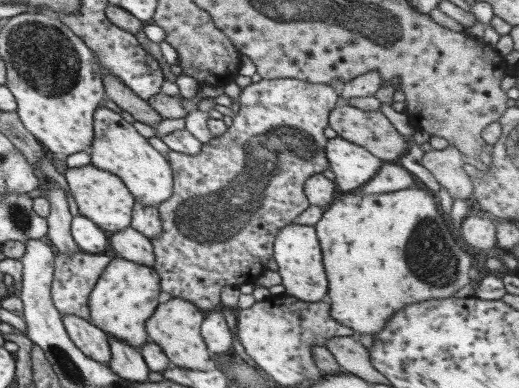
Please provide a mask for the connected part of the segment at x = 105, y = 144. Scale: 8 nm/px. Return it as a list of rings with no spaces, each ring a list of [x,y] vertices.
[[[99,105],[93,111],[93,132],[91,145],[87,150],[91,157],[89,164],[117,175],[135,202],[157,207],[171,196],[173,175],[169,163],[118,112]]]

